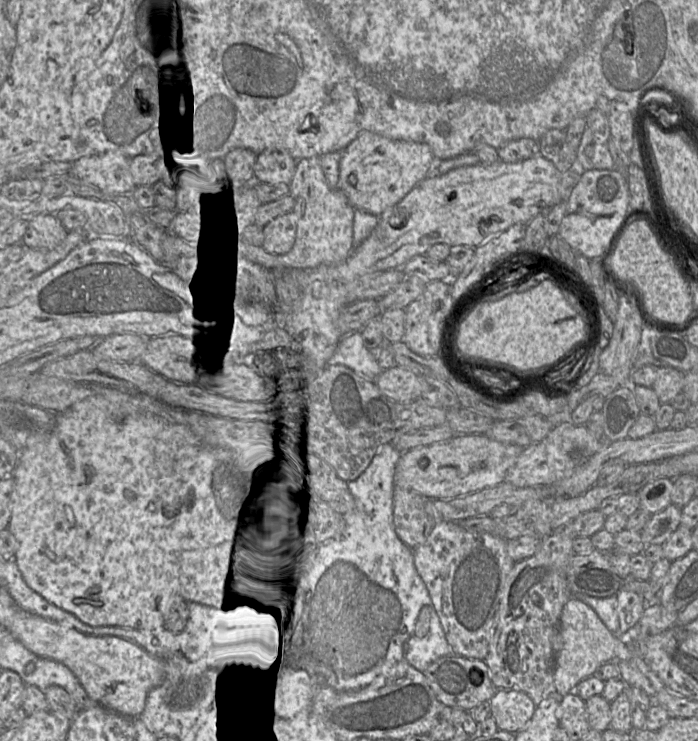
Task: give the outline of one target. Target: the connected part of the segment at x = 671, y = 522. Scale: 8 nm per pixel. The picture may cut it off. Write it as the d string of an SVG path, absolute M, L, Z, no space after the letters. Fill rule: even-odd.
M669 505L664 510L651 515L639 532L645 545L663 545L681 525L681 508Z

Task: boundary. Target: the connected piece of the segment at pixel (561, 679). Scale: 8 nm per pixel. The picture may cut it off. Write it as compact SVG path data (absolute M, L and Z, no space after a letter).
M571 598L562 610L554 638L554 650L554 683L559 697L573 692L583 679L594 676L602 665L638 657L628 639L621 639L611 632L590 606L575 598Z

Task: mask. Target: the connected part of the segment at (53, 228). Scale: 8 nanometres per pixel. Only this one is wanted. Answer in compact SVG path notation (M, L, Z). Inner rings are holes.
M38 214L29 219L21 244L40 250L53 249L66 238L68 230L55 215Z

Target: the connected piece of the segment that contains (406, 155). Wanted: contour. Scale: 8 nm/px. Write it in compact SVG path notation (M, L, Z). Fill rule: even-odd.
M363 131L342 151L338 190L355 209L380 216L426 178L433 160L434 155L426 143L394 140Z

